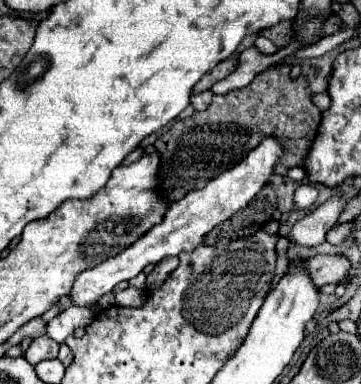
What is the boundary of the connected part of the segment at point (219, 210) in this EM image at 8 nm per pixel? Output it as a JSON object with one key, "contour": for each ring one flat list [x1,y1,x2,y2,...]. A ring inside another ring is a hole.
{"contour":[[265,138,255,150,249,152,249,156,241,164,223,172,221,176,211,180,205,188,193,190,183,200,173,202,173,206,167,208,161,224,155,224,149,232,145,232,145,236,141,236,141,240,133,242,129,248,125,248,117,256,101,262,93,270,85,270,77,276,73,290,71,290,71,300,75,302,75,306,95,304,97,298,111,292,115,284,119,284,123,280,131,280,139,272,143,272,143,268,147,264,159,264,163,258,177,256,181,252,189,252,189,250,197,248,213,226,231,218,235,212,243,210,249,204,249,200,267,184,269,176,273,174,273,164,279,160,281,154,283,154,283,148,281,148,279,140]]}

